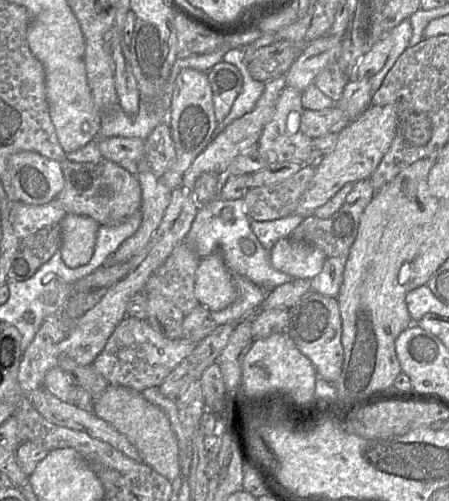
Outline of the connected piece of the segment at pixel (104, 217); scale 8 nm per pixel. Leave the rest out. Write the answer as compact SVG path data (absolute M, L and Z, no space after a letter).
M66 158L60 165L64 186L57 199L67 213L89 216L100 226L113 226L141 212L142 190L138 178L118 163L107 159L97 163L76 163Z

